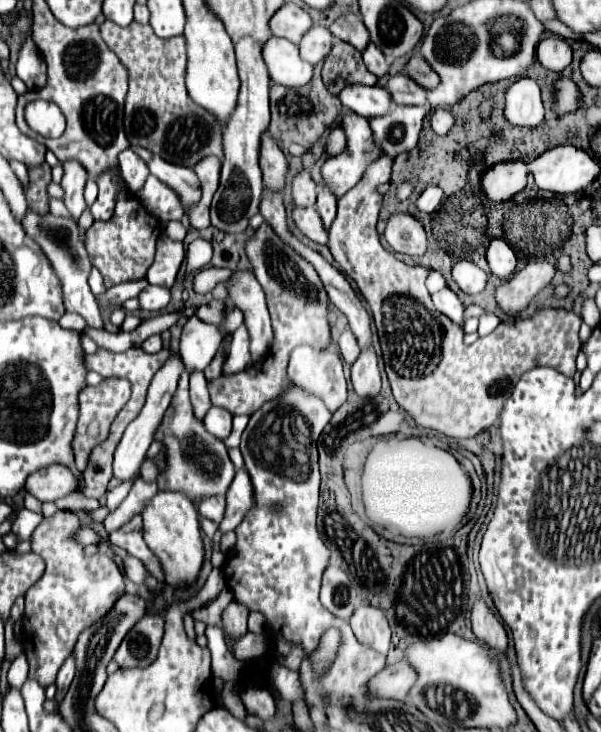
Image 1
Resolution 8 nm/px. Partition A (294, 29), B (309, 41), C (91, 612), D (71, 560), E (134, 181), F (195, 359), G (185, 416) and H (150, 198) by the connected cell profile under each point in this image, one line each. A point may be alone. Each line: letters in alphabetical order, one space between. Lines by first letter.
A
B
C D
E
F
G
H

